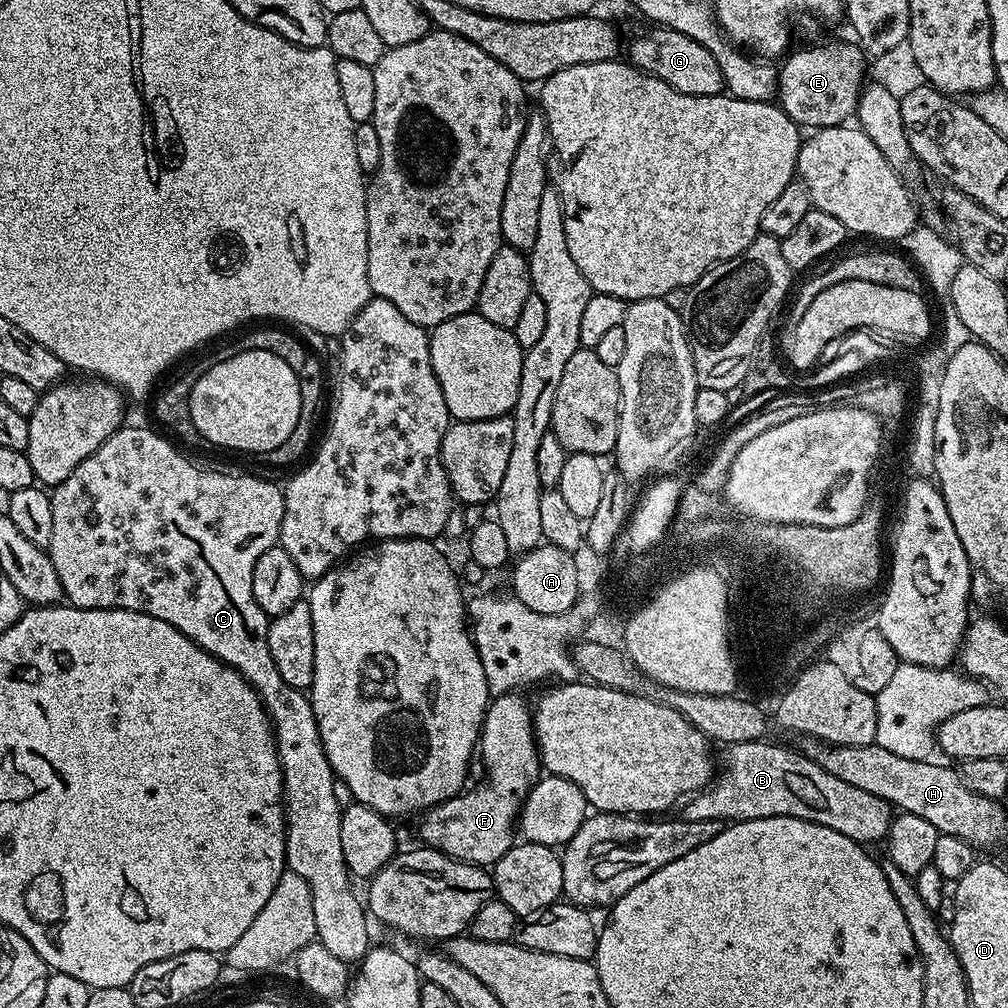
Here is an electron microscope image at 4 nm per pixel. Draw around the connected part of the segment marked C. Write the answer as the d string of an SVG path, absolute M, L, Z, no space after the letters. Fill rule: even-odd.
M121 426L113 436L106 438L90 458L78 462L70 474L61 484L51 489L52 509L54 510L54 531L50 538L50 546L46 550L48 557L54 562L54 570L58 570L58 582L62 582L67 603L73 608L117 608L118 610L130 610L141 612L150 618L158 618L162 622L170 622L170 626L177 628L182 634L186 634L202 650L206 650L214 658L218 658L223 664L229 664L236 668L250 682L250 686L260 696L264 709L268 712L268 719L272 721L272 731L276 737L276 749L280 759L280 769L284 779L284 833L286 834L286 868L287 871L298 874L304 878L310 886L310 895L314 904L314 917L317 923L316 940L334 958L349 966L355 965L364 959L367 954L370 941L368 941L368 920L369 913L365 905L356 897L352 889L353 877L346 866L346 858L342 858L342 808L334 798L334 782L336 776L332 772L330 762L326 758L326 750L322 746L322 738L318 734L318 722L314 718L312 701L301 689L286 686L282 682L282 674L278 674L278 666L274 666L274 658L270 658L270 642L268 641L269 617L254 602L252 583L254 582L254 562L266 554L266 550L277 547L280 538L280 527L282 526L282 514L284 513L284 490L278 483L272 480L263 480L260 476L231 476L228 472L211 472L208 468L199 468L191 464L170 441L148 428L128 428Z

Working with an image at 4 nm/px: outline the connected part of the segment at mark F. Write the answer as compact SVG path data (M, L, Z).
M515 691L504 696L495 697L489 703L488 712L484 716L483 735L488 736L488 749L484 752L484 760L488 763L488 784L480 784L473 792L461 791L459 796L450 798L441 804L433 804L423 813L424 821L420 824L420 836L429 848L437 848L455 860L465 860L467 864L491 866L500 861L502 854L512 849L514 843L514 829L518 824L520 808L528 791L542 775L540 752L536 749L536 734L532 730L532 712L530 704Z

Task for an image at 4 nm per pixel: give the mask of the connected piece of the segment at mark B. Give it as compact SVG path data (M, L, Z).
M767 739L747 740L741 744L727 745L724 756L724 769L715 773L714 779L707 788L701 788L683 805L683 819L702 822L702 818L735 822L737 820L757 820L758 818L774 818L789 816L806 822L814 822L818 826L826 826L830 830L838 830L838 834L846 834L848 840L861 846L869 846L875 840L883 841L892 824L894 809L878 794L869 794L866 790L858 790L858 786L850 786L842 782L842 778L834 778L834 774L826 774L822 766L801 756L799 751L779 748L776 744L768 744Z

